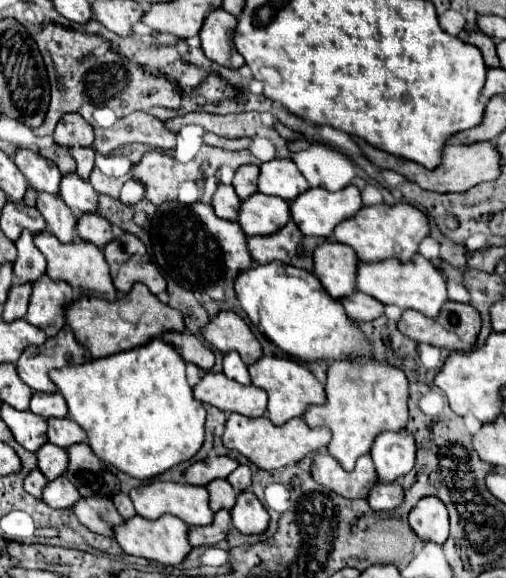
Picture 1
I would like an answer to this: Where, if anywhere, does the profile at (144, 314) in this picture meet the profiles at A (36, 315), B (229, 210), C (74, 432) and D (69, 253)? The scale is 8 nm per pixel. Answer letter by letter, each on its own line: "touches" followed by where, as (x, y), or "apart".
A: touches (63, 310)
B: apart
C: apart
D: touches (99, 296)

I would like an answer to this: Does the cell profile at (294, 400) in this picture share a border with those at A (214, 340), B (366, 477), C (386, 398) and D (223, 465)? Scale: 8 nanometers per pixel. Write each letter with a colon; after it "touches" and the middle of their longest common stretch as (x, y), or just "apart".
A: touches (256, 361)
B: apart
C: touches (317, 404)
D: apart

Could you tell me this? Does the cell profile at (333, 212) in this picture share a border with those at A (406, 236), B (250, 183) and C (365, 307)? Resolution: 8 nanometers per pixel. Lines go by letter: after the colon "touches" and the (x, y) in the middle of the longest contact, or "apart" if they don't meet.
A: touches (344, 220)
B: apart
C: apart

